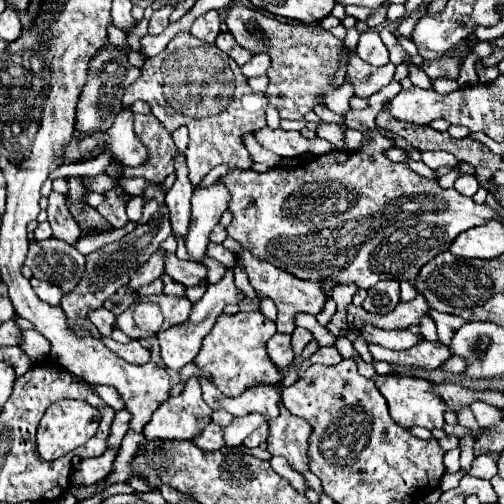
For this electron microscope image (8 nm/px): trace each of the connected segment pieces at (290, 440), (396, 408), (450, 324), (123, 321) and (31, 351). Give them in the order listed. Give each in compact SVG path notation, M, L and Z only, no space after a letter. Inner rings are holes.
M279 403L279 417L271 419L271 433L267 439L269 453L271 455L283 455L289 465L295 471L309 471L309 457L307 457L307 439L311 433L311 427L307 425L305 419L289 413L281 403Z
M389 373L389 375L375 375L373 377L377 389L381 391L381 395L387 399L389 405L389 413L391 417L405 429L411 429L415 425L427 427L427 429L441 429L445 419L445 401L433 393L433 383L419 379L419 377L409 377L403 373Z
M431 309L431 317L433 317L435 325L437 325L439 341L441 341L445 347L449 347L453 335L457 333L457 329L459 329L465 321L461 321L461 317L453 317L453 315L447 315L447 313L443 313L443 315L441 315L441 313L433 313L433 309Z
M135 301L125 313L117 315L117 317L115 317L115 323L113 323L113 327L119 329L119 331L123 331L129 339L139 339L139 337L141 337L141 329L133 323L133 309L135 309L137 303L139 303L139 301Z
M23 331L23 343L21 349L31 357L31 361L41 361L43 357L49 355L49 341L45 337L41 337L41 333L37 331Z

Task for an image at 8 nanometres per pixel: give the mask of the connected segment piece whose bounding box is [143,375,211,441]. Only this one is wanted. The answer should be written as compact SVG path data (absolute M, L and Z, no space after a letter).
M193 375L179 397L171 397L153 413L151 421L143 427L143 435L147 441L193 439L209 423L209 417L211 407L201 397L199 377Z

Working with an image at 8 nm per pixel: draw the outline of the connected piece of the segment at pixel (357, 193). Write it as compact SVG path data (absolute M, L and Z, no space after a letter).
M391 81L385 89L369 97L369 107L363 111L346 113L346 126L359 130L364 136L372 137L371 143L357 151L329 151L315 159L315 167L295 167L295 169L269 169L267 173L233 171L221 181L231 189L233 199L229 209L233 211L233 221L227 229L229 237L237 239L247 251L257 259L267 261L299 279L307 281L329 281L333 285L355 283L359 289L369 289L377 281L397 279L413 281L419 269L431 261L435 255L449 249L453 239L481 225L487 219L499 219L487 205L477 205L473 199L457 193L455 189L443 189L435 179L421 177L413 173L405 163L389 161L383 151L389 149L389 141L375 129L375 117L383 109L383 101L393 99L395 91L401 91L397 81Z

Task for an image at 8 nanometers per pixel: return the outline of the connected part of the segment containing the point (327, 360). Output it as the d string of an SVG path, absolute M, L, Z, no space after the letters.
M335 345L331 347L321 347L313 357L311 357L311 363L323 363L323 365L337 365L339 361L343 361L341 353L337 351Z

